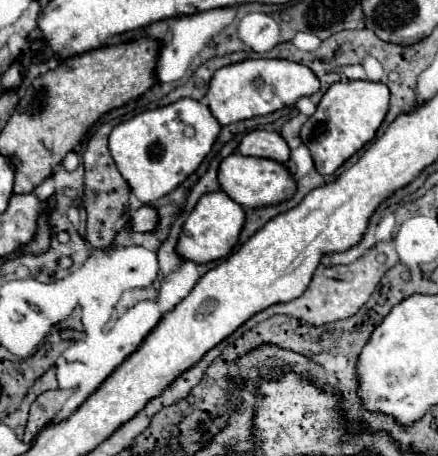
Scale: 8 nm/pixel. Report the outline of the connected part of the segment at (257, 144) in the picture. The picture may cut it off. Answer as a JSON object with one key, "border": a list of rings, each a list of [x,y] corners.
{"border":[[[253,130],[243,136],[239,144],[239,154],[255,156],[255,158],[271,158],[275,162],[285,164],[291,158],[291,150],[279,132]]]}

